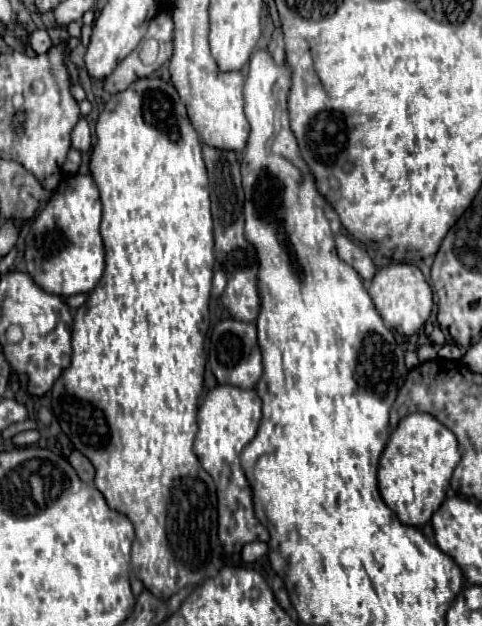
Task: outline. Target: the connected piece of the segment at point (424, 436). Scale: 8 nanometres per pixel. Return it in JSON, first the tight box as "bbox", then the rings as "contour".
{"bbox":[379,412,461,526],"contour":[[[415,412],[399,420],[391,430],[389,442],[379,460],[379,492],[385,504],[407,526],[423,526],[445,500],[451,474],[459,464],[461,454],[457,440],[435,416]]]}

